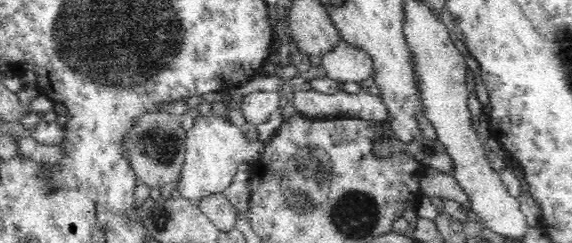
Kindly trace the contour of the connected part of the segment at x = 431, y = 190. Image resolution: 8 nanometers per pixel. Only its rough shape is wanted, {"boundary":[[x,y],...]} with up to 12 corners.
{"boundary":[[424,167],[423,196],[454,200],[470,214],[472,204],[453,174]]}

